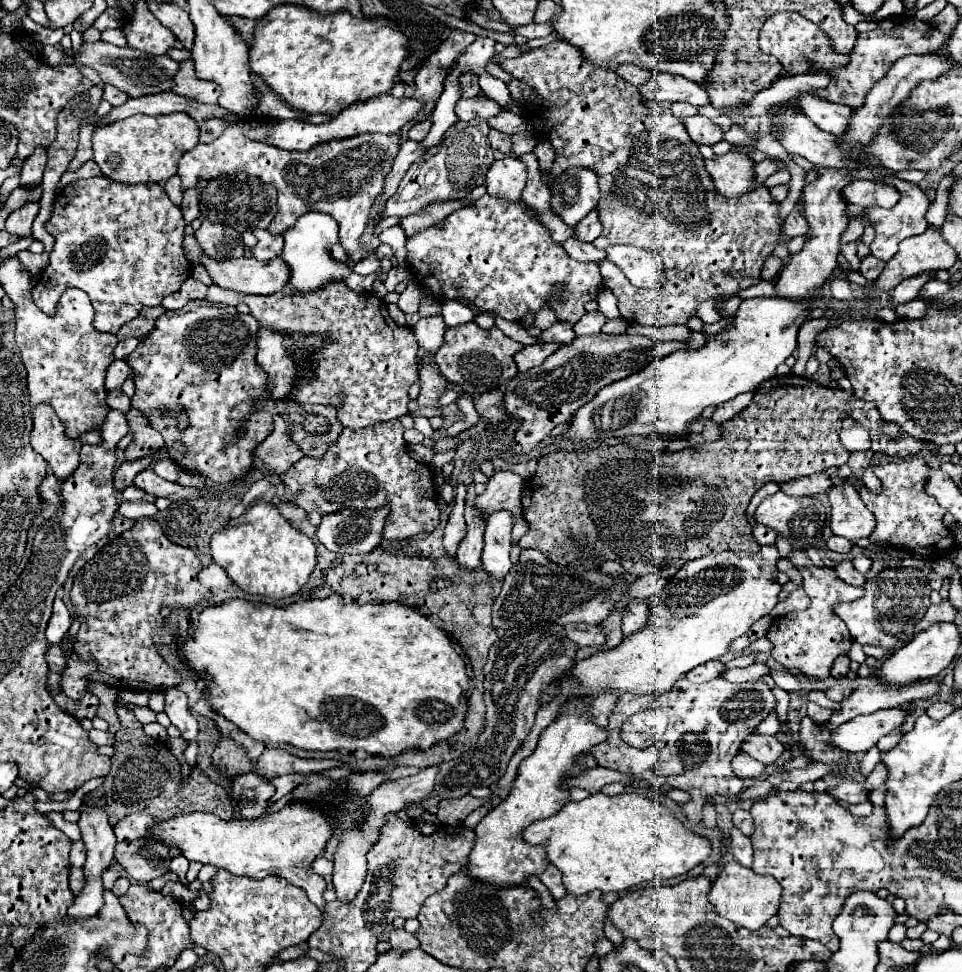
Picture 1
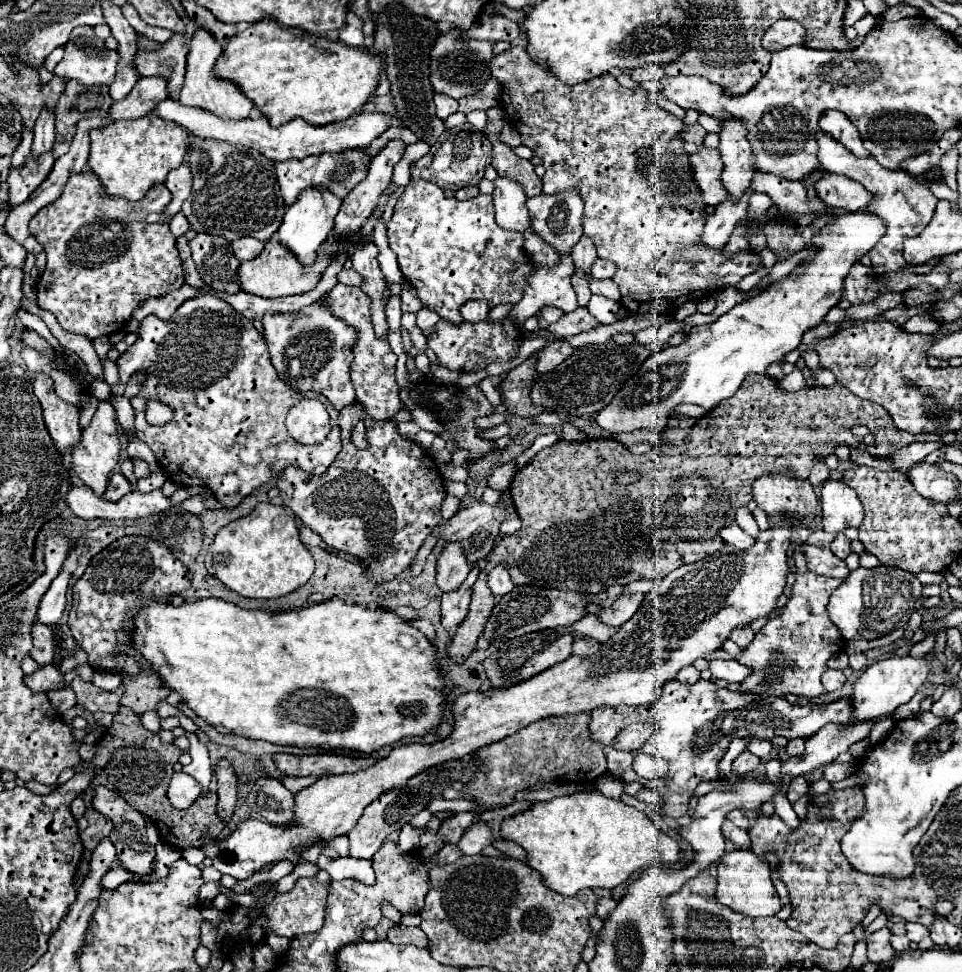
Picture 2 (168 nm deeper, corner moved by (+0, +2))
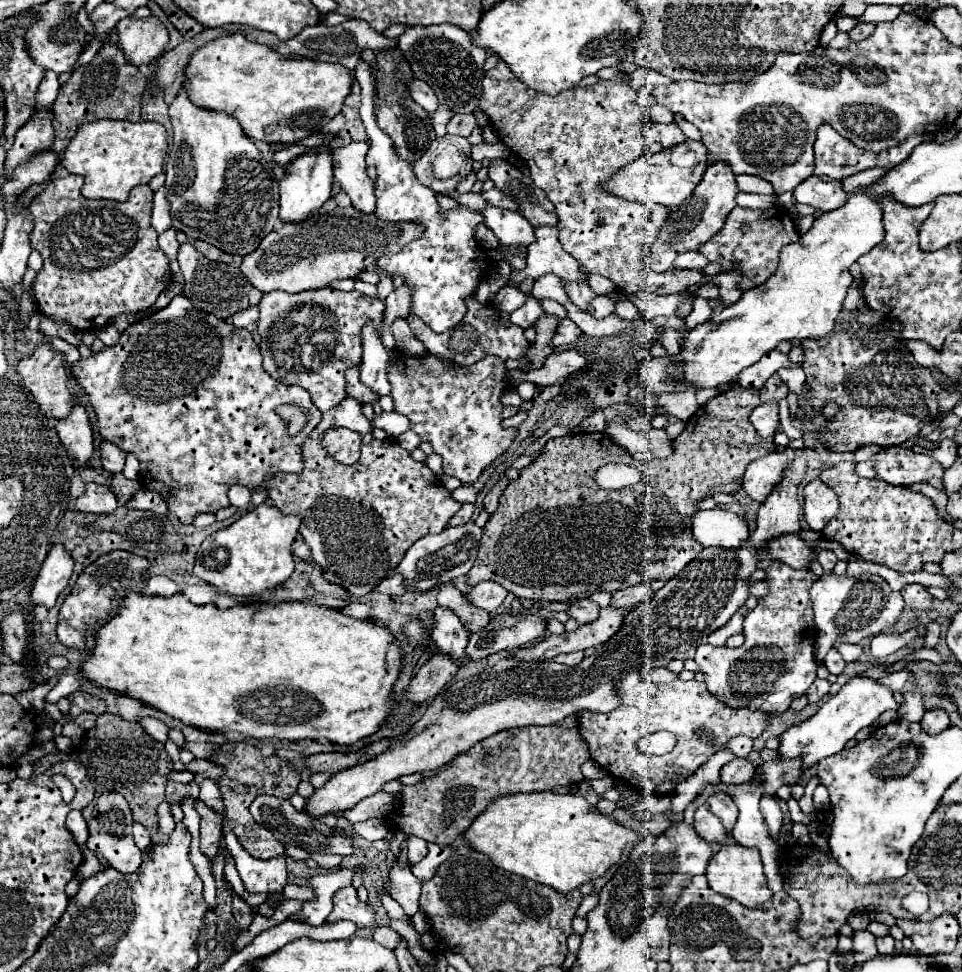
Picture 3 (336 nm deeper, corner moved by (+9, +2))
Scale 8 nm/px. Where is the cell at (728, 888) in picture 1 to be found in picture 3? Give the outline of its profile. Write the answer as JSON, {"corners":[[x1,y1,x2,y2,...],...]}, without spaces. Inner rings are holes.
{"corners":[[724,845,710,859,710,863,706,867,706,877,708,877,708,885,716,893,726,895,730,899,736,899,738,903,742,903,746,907,756,907,756,905,762,905,764,901,772,899,772,891,766,885,766,875,764,875,764,869,762,869,758,849,746,849,746,847,740,847,740,845]]}

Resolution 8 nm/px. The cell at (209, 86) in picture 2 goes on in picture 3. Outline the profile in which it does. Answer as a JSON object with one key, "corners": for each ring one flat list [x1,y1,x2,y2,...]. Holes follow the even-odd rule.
{"corners":[[184,89,170,105,172,119,172,151,166,163,166,183,164,195,170,203,170,213,174,227,188,235,188,239,206,241,224,253,246,257,252,253,260,241,274,229,278,219,278,177,274,165,264,161,252,139,240,133,234,117,226,113,208,113,208,109,196,109,188,101]]}

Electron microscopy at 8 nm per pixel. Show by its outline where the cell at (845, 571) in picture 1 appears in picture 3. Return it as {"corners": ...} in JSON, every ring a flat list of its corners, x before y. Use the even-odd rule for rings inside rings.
{"corners":[[780,535,770,539,764,545,764,551,768,551,772,555,772,559,784,561,786,565,790,565,792,569,810,569,810,555,814,553,812,549,808,549,802,539,798,535]]}

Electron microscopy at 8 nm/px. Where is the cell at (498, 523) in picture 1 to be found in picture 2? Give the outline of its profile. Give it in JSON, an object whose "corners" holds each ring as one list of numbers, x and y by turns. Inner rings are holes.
{"corners":[[499,563,497,567,493,567,487,573,487,585,495,597,505,595,505,593,509,593,509,589,513,589,513,581,511,581,511,575,509,575,505,563]]}

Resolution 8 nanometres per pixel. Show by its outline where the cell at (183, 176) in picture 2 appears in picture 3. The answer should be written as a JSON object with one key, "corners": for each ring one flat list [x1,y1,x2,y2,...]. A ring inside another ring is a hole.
{"corners":[[160,189,154,195,154,209,152,209,152,227,158,233,164,233,168,229,172,229,172,219,170,219,170,209,168,209,168,201,164,201,164,189]]}

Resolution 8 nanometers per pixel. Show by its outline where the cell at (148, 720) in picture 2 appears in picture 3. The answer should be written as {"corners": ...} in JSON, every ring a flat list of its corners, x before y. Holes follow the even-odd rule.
{"corners":[[144,717,140,723,144,725,144,731,148,731,150,737,154,737,154,739,158,739,162,743,168,741,168,727,162,721,152,719,152,717]]}

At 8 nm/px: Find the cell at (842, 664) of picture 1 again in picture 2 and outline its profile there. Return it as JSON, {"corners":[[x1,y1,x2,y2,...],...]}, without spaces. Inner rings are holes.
{"corners":[[827,669,827,671,823,673,823,685,825,685,827,691,841,689,843,683,845,683,845,675,843,675,843,671,839,671,839,669]]}

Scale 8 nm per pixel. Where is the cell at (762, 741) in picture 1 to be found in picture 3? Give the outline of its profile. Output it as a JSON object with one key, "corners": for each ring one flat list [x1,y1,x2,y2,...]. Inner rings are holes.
{"corners":[[734,737,728,743,728,751,732,751,738,757,748,757,748,753,752,751,752,739,748,739,748,737]]}

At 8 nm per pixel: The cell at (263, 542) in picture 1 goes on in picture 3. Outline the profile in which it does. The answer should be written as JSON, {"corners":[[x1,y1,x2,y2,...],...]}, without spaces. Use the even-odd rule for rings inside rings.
{"corners":[[258,505,230,527,212,533,198,549,194,575,228,595,260,595,286,581,294,571,292,541,298,535,300,517,284,515,274,505]]}

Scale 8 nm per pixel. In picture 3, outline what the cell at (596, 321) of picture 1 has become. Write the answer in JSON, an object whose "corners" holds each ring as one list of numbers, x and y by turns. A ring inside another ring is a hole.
{"corners":[[566,317,566,319,560,321,560,325,558,325,556,333,554,333,552,343,554,343,554,345,572,345,580,335,582,335,580,327,578,327,572,319]]}

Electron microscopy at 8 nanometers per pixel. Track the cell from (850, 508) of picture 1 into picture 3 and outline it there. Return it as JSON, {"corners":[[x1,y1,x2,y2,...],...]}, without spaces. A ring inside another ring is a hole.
{"corners":[[818,477,806,483,804,487,804,519,814,531,822,531,822,527,836,515,838,501,832,489,824,485]]}

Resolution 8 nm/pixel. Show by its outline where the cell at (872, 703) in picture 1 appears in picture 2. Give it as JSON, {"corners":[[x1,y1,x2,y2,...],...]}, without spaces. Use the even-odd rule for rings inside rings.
{"corners":[[699,679,693,685,679,683,677,680,668,681,663,687,663,693,649,705,641,705,641,707,627,707,627,705,617,705,617,707,601,707,601,709,593,709,591,711,591,739,603,745,603,753,607,757,607,771,621,779,623,783,641,783,649,789,653,789,661,799,663,799,663,813,665,817,677,821,679,817,683,817,689,809,689,799,695,791,695,787,701,781,715,781,719,777,719,763,731,743,731,739,737,737,765,737,771,739,773,735,783,735,787,739,795,739,795,737,811,737,813,733,817,733,823,725,827,723,849,723,853,717,853,705,849,699,837,699,833,703,827,705,791,705,785,697,759,697,757,693,739,693,739,691,729,691,725,687,717,687,711,681],[633,721,659,721,659,731,645,743,643,753,655,753,663,759,669,761,669,771,663,779,655,779,655,781,647,781,643,777,639,777,637,773,633,773,633,751,619,751,613,747,617,733,627,727]]}

